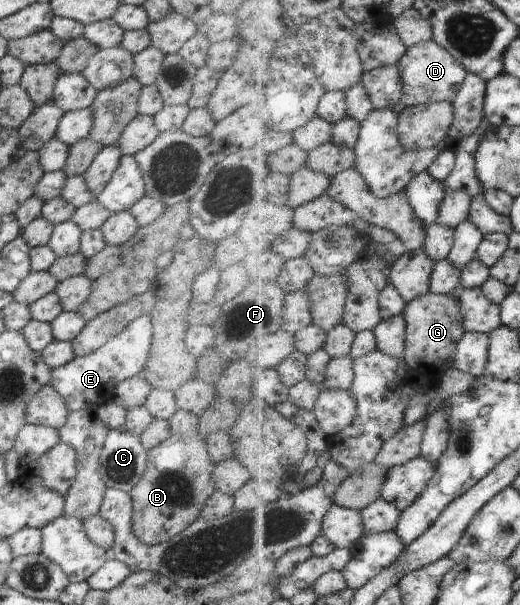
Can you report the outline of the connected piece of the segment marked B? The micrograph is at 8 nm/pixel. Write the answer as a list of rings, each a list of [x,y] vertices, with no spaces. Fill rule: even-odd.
[[[171,435],[164,443],[147,451],[148,463],[140,481],[129,491],[133,499],[133,532],[142,543],[155,546],[180,535],[188,529],[198,518],[206,499],[214,493],[212,485],[212,471],[214,465],[208,457],[206,445],[200,435],[181,436]]]

